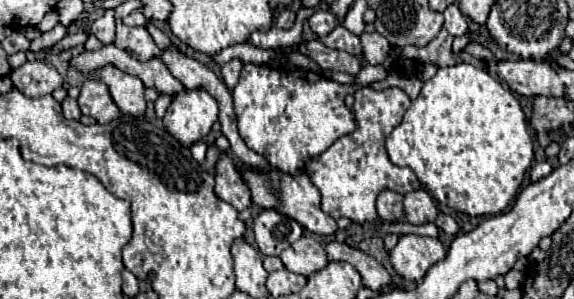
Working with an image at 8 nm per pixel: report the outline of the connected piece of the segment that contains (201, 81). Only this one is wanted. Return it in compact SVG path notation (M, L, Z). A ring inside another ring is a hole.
M168 46L166 50L162 50L160 58L162 58L162 62L168 66L168 70L172 72L172 76L178 78L188 90L204 88L204 90L218 102L218 110L220 110L220 116L218 116L218 118L220 118L220 124L222 124L222 134L228 138L234 156L236 156L238 160L244 160L244 164L256 164L256 168L270 168L270 164L264 160L264 156L260 156L258 152L250 150L250 148L246 146L246 142L240 138L238 126L236 126L236 114L234 114L234 108L232 108L232 94L230 94L230 90L224 86L224 82L222 82L208 66L204 66L202 62L198 62L198 60L186 56L186 54L182 54L176 46Z

